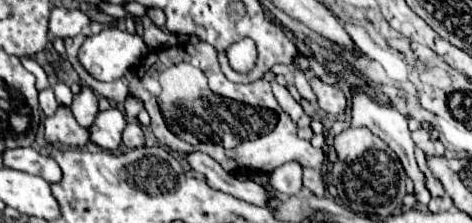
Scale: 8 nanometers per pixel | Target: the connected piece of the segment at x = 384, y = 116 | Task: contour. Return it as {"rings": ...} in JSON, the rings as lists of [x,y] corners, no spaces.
{"rings":[[[357,86],[353,88],[353,96],[351,96],[351,116],[353,116],[353,126],[365,126],[369,128],[373,134],[377,134],[381,140],[385,140],[389,144],[389,148],[395,150],[395,154],[399,156],[407,176],[413,180],[415,184],[415,198],[421,206],[427,206],[429,200],[431,200],[431,192],[427,190],[427,176],[419,170],[417,162],[415,162],[415,144],[411,140],[411,132],[407,128],[407,118],[397,112],[393,106],[383,106],[379,102],[375,102],[365,90],[363,86]]]}

